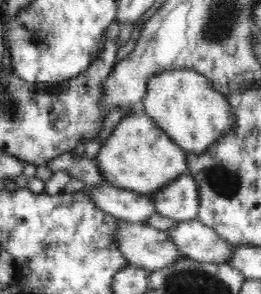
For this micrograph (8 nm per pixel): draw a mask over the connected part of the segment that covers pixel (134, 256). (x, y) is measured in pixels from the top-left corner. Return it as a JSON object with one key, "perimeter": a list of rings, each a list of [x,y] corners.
{"perimeter":[[[119,220],[117,248],[129,265],[158,271],[174,265],[183,258],[167,232],[147,224]]]}

